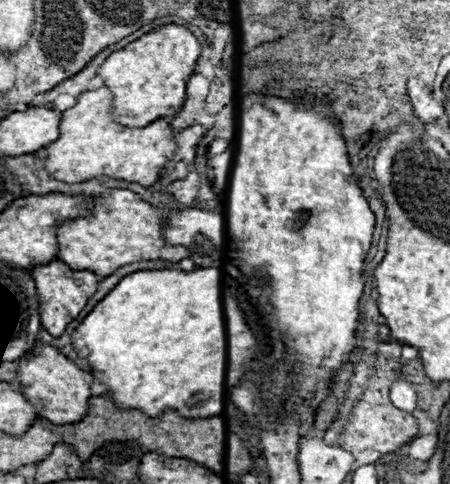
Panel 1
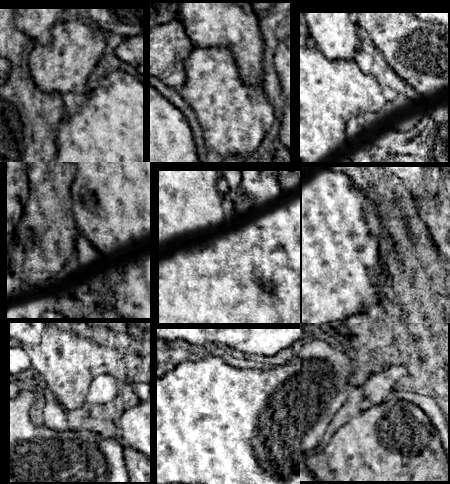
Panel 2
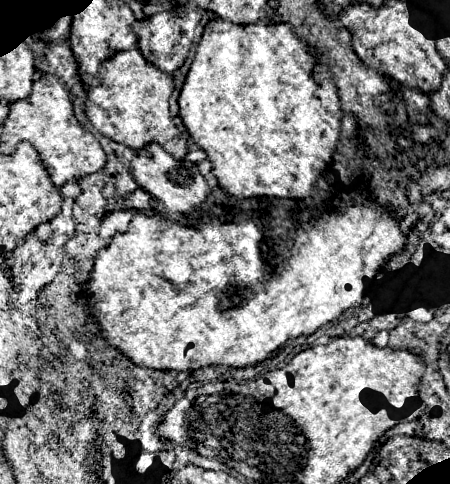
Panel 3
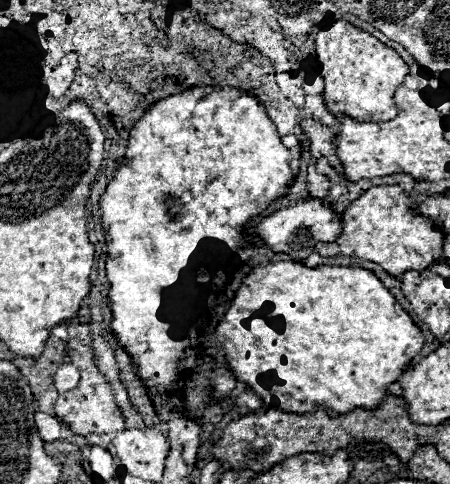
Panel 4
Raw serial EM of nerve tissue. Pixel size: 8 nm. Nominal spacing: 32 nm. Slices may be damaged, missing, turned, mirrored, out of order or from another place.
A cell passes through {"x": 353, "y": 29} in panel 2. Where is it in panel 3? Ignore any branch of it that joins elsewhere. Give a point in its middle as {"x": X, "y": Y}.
{"x": 11, "y": 66}

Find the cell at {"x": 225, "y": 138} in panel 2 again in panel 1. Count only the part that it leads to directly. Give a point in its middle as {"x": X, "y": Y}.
{"x": 124, "y": 228}

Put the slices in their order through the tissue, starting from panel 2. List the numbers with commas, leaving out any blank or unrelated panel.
2, 1, 4, 3

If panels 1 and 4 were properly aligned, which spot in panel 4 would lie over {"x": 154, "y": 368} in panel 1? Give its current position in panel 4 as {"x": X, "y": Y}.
{"x": 339, "y": 363}

